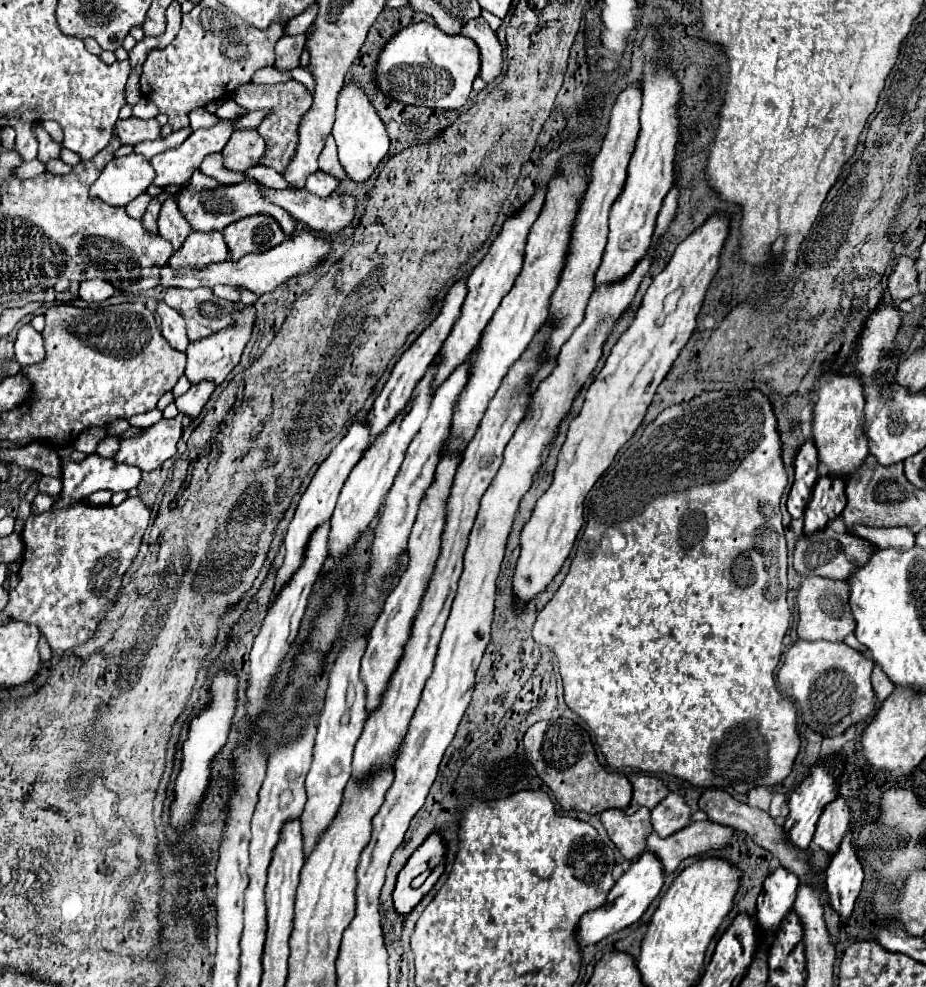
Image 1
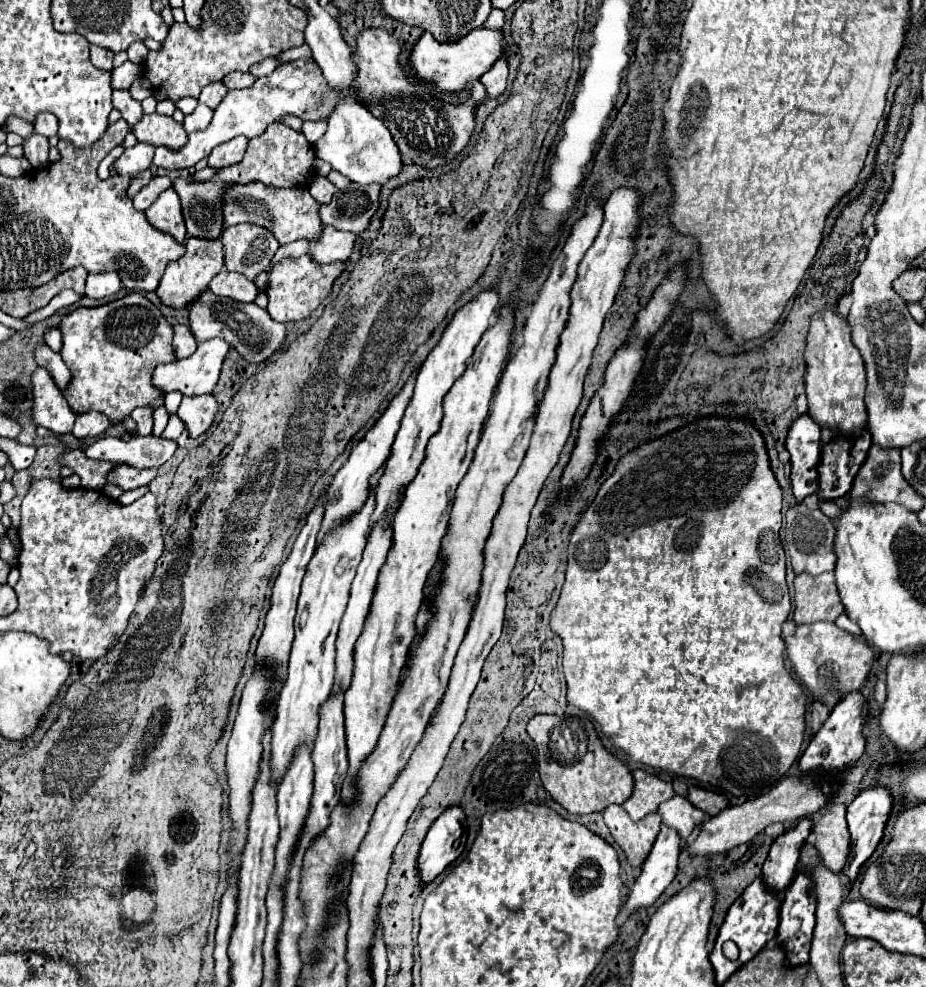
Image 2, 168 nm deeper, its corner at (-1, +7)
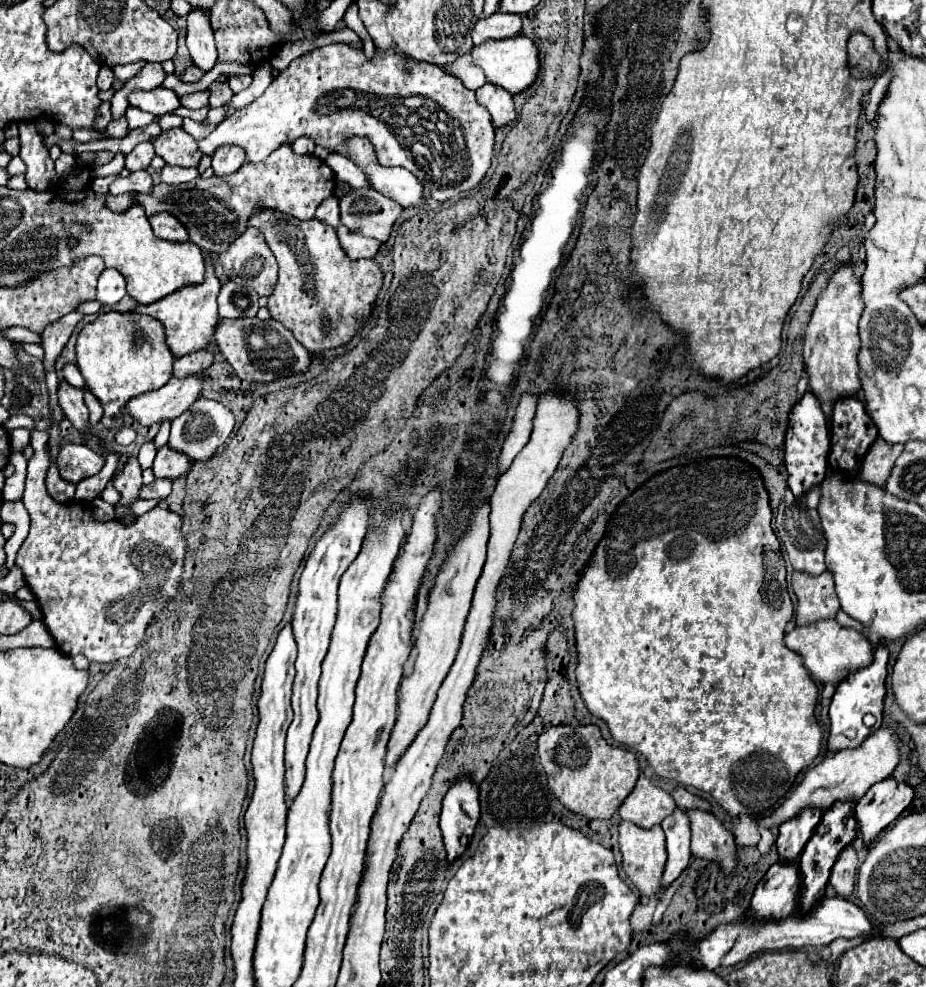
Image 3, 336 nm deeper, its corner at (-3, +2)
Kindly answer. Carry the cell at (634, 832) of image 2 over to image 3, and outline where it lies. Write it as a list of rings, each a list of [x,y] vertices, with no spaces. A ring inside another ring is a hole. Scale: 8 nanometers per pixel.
[[[621,822],[619,826],[619,848],[623,854],[623,870],[627,874],[627,878],[635,884],[635,888],[651,898],[661,898],[665,888],[661,886],[661,878],[663,878],[663,868],[667,862],[667,850],[665,850],[665,836],[661,826],[655,826],[651,830],[643,830],[631,822]]]

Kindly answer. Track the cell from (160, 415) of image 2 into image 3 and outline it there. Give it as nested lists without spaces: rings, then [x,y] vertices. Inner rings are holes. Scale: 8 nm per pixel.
[[[147,442],[143,448],[141,448],[141,452],[139,452],[139,464],[141,464],[141,468],[143,470],[147,470],[147,468],[151,468],[153,466],[153,458],[155,458],[155,446],[153,446],[153,442]]]

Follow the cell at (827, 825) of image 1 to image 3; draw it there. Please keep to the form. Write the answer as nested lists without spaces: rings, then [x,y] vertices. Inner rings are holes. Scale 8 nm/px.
[[[853,846],[845,848],[839,856],[839,860],[835,862],[833,870],[831,870],[831,886],[835,888],[835,892],[843,898],[853,894],[853,886],[855,886],[855,876],[857,876],[857,854],[853,850]]]

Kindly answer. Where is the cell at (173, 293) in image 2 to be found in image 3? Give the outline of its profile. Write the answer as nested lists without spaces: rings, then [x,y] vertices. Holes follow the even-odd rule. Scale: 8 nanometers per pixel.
[[[209,260],[205,264],[207,264],[207,280],[203,284],[197,284],[195,288],[181,288],[179,292],[173,292],[171,296],[167,296],[167,300],[157,300],[155,304],[147,304],[147,306],[137,304],[131,310],[131,312],[137,312],[137,314],[149,314],[163,324],[167,346],[171,348],[175,360],[181,358],[181,356],[187,356],[191,352],[207,348],[213,342],[215,328],[219,324],[217,294],[219,294],[221,284],[219,284],[217,276],[213,274]]]

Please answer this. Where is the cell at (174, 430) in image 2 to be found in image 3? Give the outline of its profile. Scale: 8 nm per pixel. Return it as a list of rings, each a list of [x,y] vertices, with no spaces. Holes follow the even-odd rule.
[[[161,448],[155,456],[153,474],[155,474],[155,478],[177,480],[181,476],[187,476],[189,468],[191,468],[191,460],[187,460],[187,456],[179,456],[179,452],[171,452],[169,448]]]

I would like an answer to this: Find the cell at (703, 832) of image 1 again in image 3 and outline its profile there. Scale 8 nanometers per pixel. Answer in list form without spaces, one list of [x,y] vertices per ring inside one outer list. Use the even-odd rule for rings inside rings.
[[[881,726],[875,732],[871,732],[867,740],[863,740],[863,744],[859,744],[857,748],[845,748],[835,756],[821,760],[819,764],[815,764],[805,772],[805,778],[795,786],[793,794],[783,800],[783,804],[773,812],[773,816],[759,820],[759,826],[763,828],[779,826],[785,820],[791,820],[803,808],[827,810],[835,800],[847,800],[847,798],[859,800],[873,784],[891,776],[891,772],[899,764],[899,744],[895,736],[897,736],[895,728]]]

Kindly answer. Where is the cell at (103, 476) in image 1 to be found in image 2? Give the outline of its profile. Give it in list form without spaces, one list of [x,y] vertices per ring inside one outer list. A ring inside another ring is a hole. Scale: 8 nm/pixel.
[[[121,463],[109,471],[107,483],[119,485],[123,491],[129,491],[139,485],[147,485],[155,477],[155,473],[157,473],[155,469],[137,469],[137,467],[129,467],[129,465]]]

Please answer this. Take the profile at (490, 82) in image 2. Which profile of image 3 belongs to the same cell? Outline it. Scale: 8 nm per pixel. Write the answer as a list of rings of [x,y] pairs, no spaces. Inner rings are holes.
[[[483,84],[475,94],[477,102],[489,110],[491,122],[497,128],[505,128],[517,120],[513,96],[509,92],[503,92],[503,88],[495,88],[493,84]]]

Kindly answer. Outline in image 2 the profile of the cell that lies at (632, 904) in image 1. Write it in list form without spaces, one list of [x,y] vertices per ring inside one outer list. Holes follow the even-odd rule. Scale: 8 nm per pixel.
[[[661,823],[661,833],[657,835],[651,853],[641,865],[641,873],[637,875],[637,879],[631,885],[631,891],[627,893],[627,899],[623,903],[625,911],[635,913],[655,903],[655,899],[675,877],[679,849],[679,835],[671,827],[665,827],[665,823]]]

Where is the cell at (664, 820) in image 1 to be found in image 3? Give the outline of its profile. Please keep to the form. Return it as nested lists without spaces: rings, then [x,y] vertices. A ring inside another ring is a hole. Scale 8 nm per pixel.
[[[689,810],[691,818],[691,852],[697,858],[719,864],[725,876],[731,876],[737,868],[737,844],[735,836],[709,812]]]

